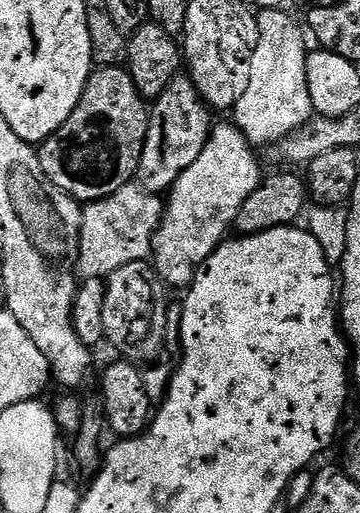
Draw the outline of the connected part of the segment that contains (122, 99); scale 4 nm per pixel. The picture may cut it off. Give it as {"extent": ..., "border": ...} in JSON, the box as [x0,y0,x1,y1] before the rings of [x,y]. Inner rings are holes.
{"extent":[37,65,149,203],"border":[[[116,65],[95,68],[72,115],[68,115],[66,122],[48,140],[37,146],[40,167],[44,167],[44,177],[79,203],[99,201],[120,191],[120,187],[135,180],[149,122],[147,98],[142,97],[140,91],[136,91],[136,83],[132,83],[129,71]]]}

